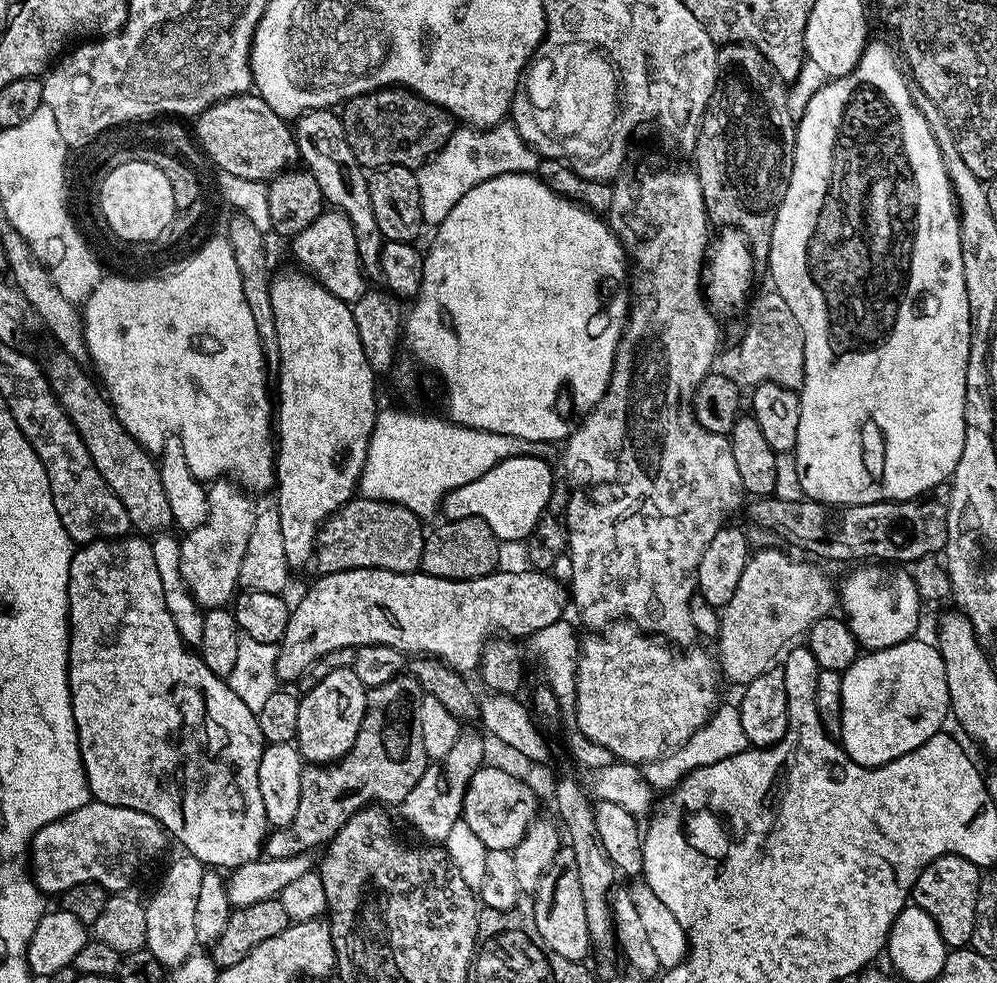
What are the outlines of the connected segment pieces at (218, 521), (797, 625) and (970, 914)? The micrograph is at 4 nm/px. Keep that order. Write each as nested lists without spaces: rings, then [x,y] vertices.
[[[231,479],[213,480],[207,489],[206,522],[180,540],[182,578],[197,604],[205,610],[228,608],[233,603],[240,588],[238,570],[242,570],[246,542],[250,542],[250,530],[254,530],[254,518],[258,511],[257,505],[252,505],[253,497]]]
[[[776,546],[761,547],[749,555],[734,598],[730,598],[720,612],[718,668],[723,679],[725,676],[733,680],[737,686],[749,684],[758,674],[773,667],[775,660],[772,659],[776,655],[779,657],[795,636],[803,637],[818,618],[833,615],[838,604],[837,585],[834,580],[832,584],[822,569],[815,568],[820,566],[807,559],[795,560],[778,549]]]
[[[946,854],[927,864],[914,882],[911,903],[917,904],[922,910],[926,910],[926,914],[930,914],[930,918],[934,918],[938,934],[942,934],[949,949],[967,948],[972,943],[981,879],[981,869],[974,862],[958,854]]]

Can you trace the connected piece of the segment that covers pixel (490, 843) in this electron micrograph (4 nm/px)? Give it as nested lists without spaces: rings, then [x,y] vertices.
[[[481,766],[470,778],[470,786],[466,790],[462,822],[470,826],[487,850],[511,850],[526,834],[528,825],[537,815],[538,799],[535,791],[528,788],[523,781],[506,774],[505,771]]]

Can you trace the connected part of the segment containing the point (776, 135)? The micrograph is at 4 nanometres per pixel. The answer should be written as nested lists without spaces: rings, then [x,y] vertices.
[[[725,44],[716,54],[716,89],[706,106],[702,126],[698,130],[694,157],[694,171],[702,186],[702,198],[713,225],[737,228],[748,239],[755,267],[767,269],[770,238],[778,218],[778,206],[786,198],[790,174],[794,166],[797,120],[790,118],[785,81],[772,71],[770,62],[753,44]]]

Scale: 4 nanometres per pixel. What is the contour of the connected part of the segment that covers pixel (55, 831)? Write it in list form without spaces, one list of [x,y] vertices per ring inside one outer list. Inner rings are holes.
[[[89,802],[36,832],[30,845],[30,875],[45,894],[59,894],[83,884],[97,884],[109,894],[124,894],[140,867],[158,859],[167,844],[170,837],[165,825],[150,814]]]

